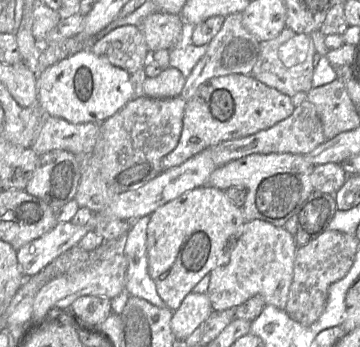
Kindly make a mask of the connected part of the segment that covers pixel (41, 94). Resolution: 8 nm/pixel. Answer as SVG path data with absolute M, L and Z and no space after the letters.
M82 50L38 73L38 105L45 115L70 123L100 123L134 99L130 76L90 50Z

